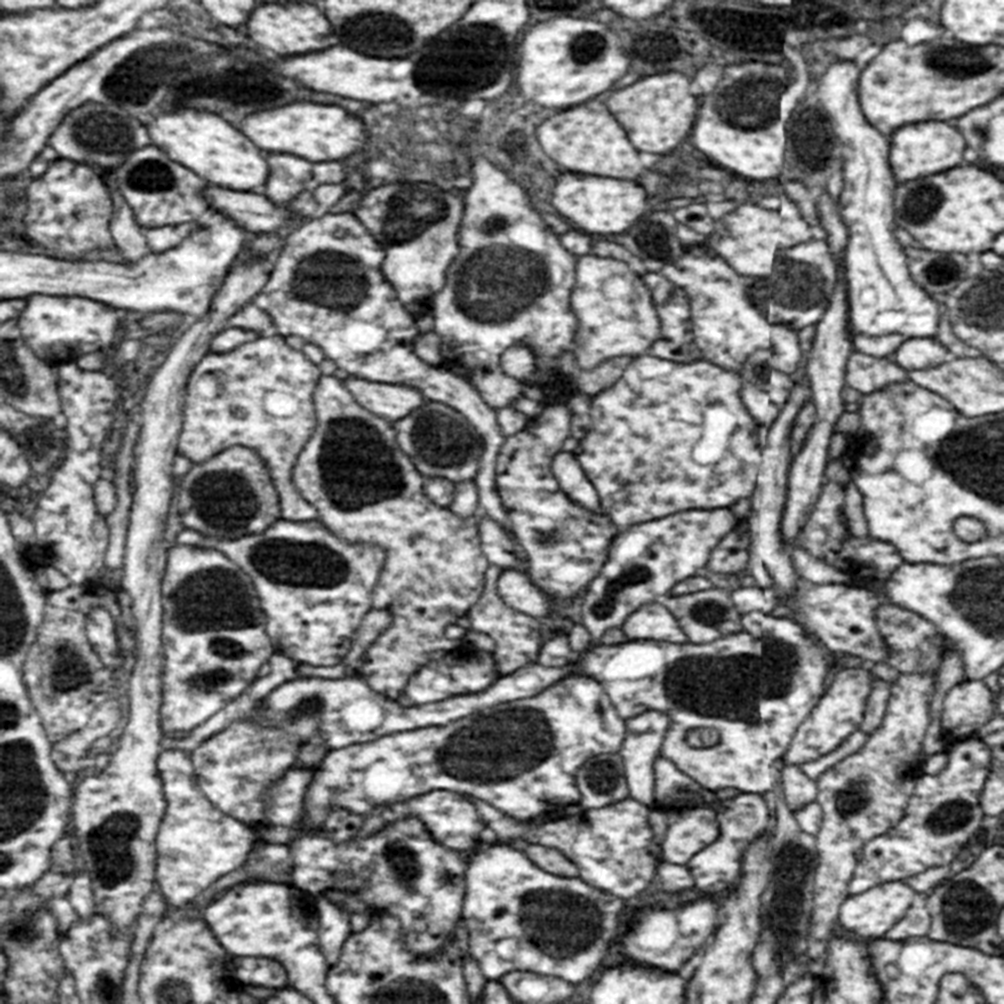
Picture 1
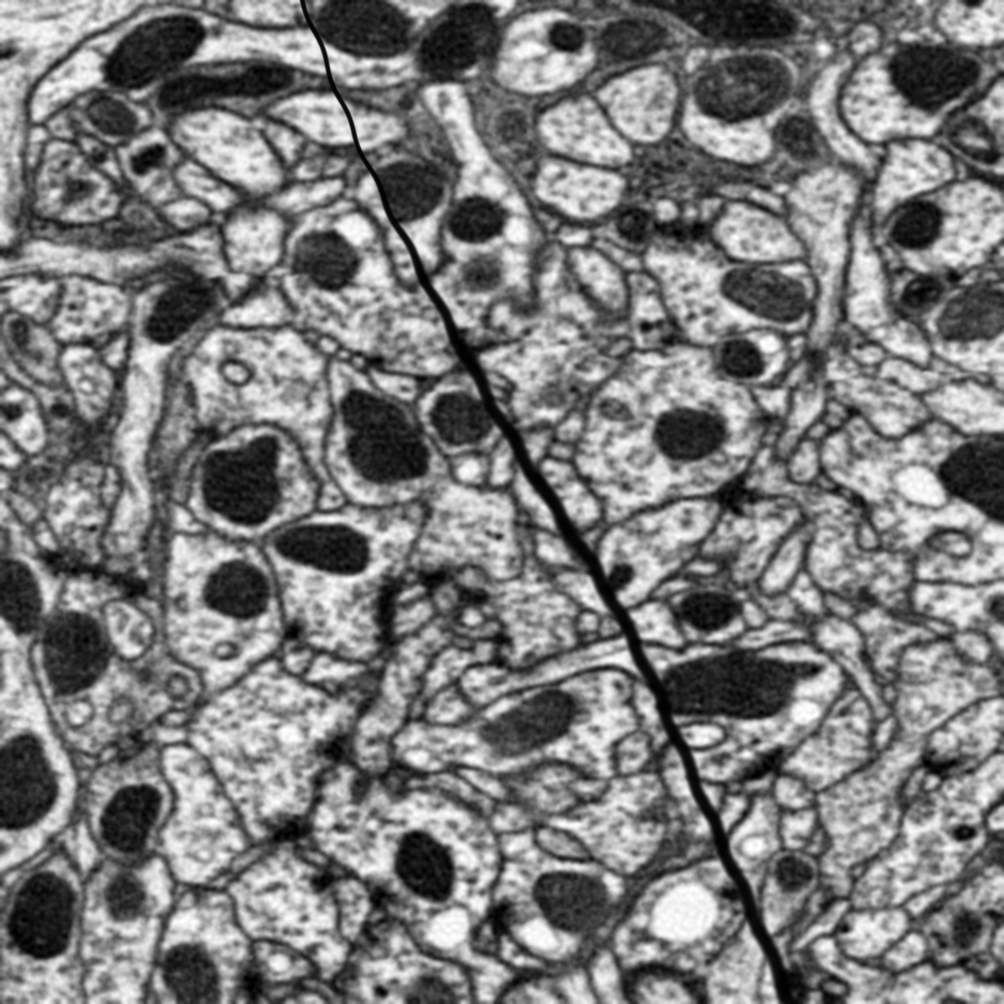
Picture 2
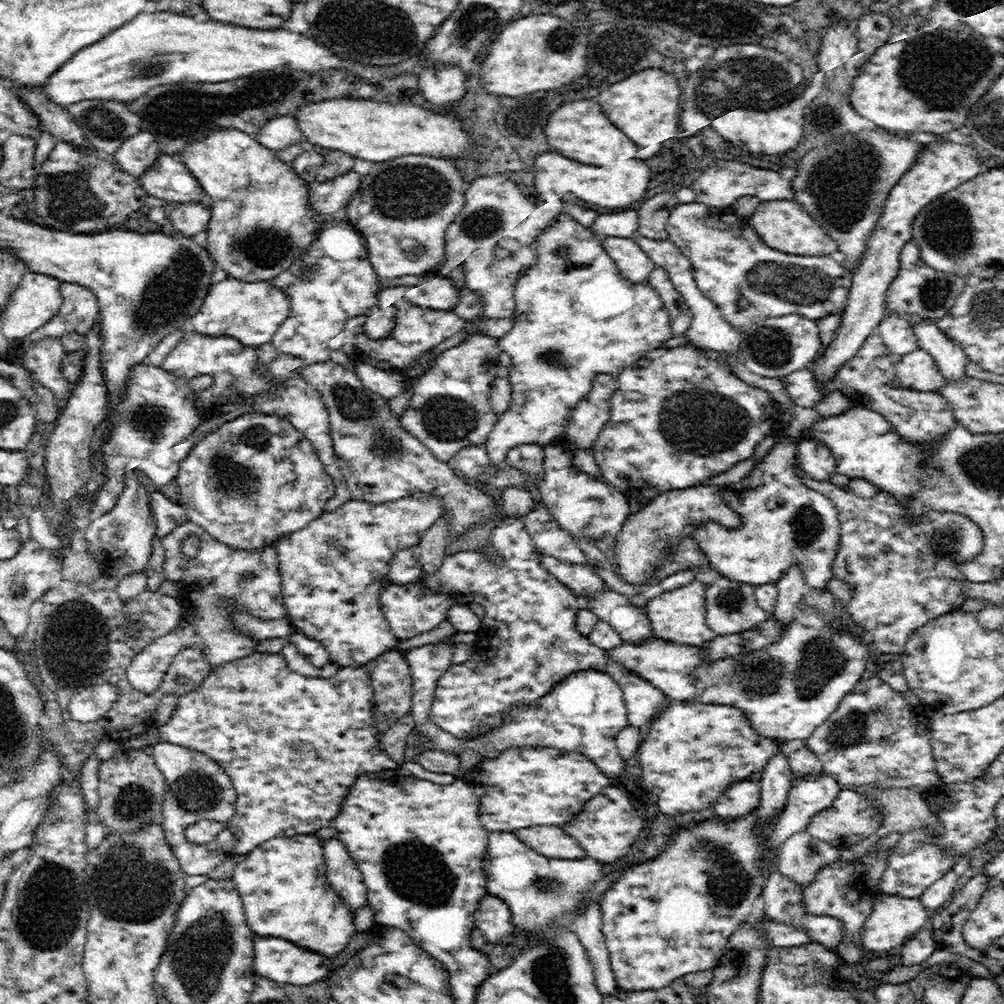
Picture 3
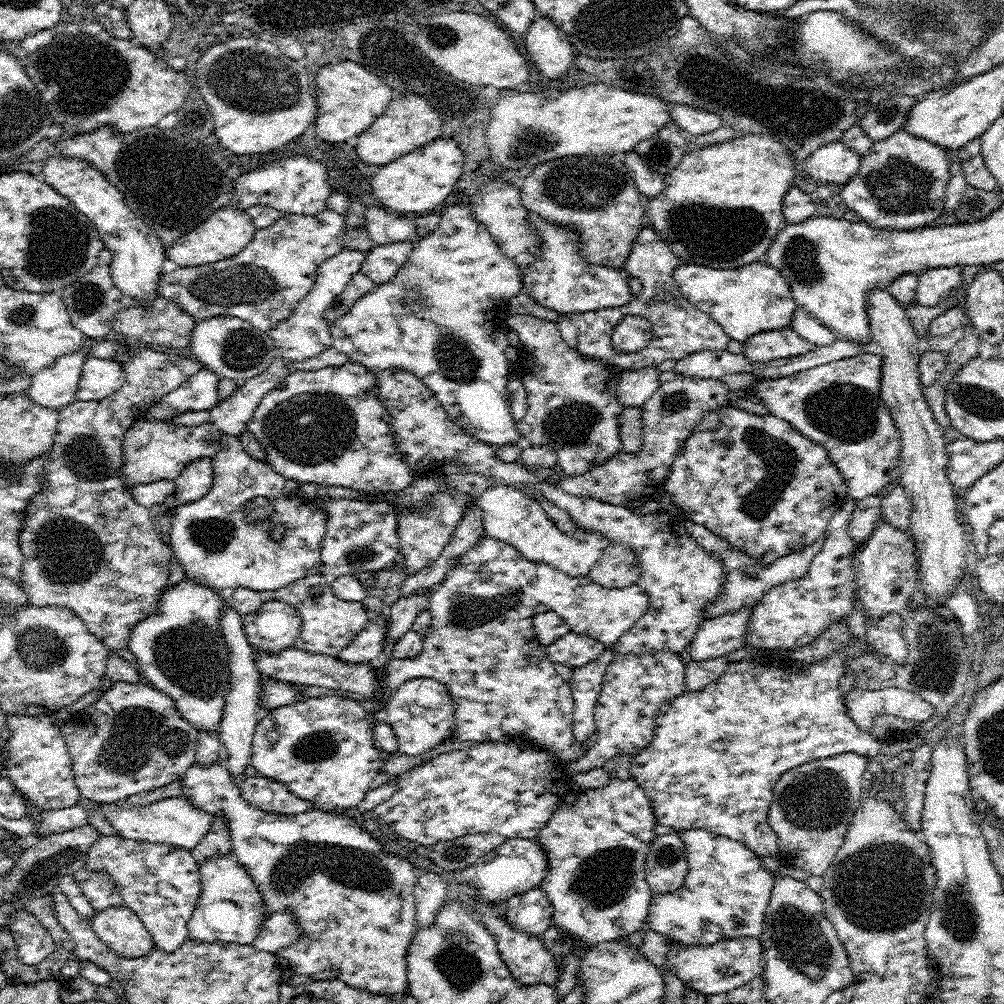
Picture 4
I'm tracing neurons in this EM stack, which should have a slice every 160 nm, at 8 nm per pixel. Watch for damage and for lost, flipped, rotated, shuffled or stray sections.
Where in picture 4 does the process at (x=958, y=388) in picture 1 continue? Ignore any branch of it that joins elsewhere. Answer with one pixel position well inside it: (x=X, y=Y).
(x=18, y=430)

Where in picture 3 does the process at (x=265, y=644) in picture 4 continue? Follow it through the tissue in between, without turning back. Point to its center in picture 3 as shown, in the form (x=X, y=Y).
(x=731, y=606)

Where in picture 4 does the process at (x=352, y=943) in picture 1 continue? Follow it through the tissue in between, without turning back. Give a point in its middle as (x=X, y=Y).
(x=622, y=990)

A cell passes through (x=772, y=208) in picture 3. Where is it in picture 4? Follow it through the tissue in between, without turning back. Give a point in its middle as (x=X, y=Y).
(x=228, y=231)

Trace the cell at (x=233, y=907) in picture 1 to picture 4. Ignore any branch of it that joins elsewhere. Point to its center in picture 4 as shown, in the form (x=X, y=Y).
(x=725, y=895)

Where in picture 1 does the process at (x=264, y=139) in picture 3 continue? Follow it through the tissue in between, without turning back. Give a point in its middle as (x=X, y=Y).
(x=288, y=175)

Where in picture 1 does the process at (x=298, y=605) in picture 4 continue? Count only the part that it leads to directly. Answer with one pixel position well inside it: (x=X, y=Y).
(x=651, y=621)

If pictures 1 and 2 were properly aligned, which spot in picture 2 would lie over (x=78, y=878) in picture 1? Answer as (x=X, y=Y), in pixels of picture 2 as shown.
(x=89, y=866)

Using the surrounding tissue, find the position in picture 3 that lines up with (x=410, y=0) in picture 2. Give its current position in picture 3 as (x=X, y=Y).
(x=411, y=5)

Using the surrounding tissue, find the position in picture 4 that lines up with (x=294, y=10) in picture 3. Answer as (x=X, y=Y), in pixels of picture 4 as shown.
(x=697, y=4)

